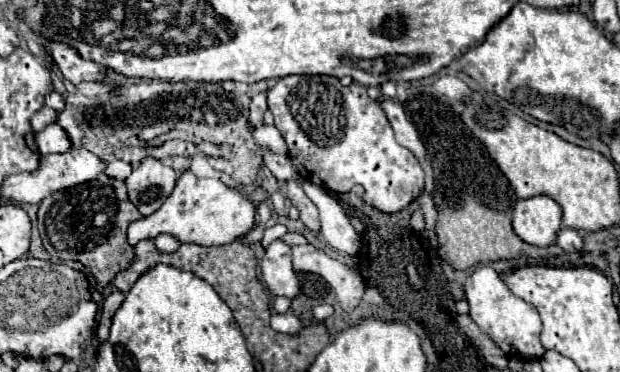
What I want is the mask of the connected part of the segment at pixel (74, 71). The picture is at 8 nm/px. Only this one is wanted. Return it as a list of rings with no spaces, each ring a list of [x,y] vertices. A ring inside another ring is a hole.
[[[48,42],[48,50],[64,78],[68,78],[72,84],[80,84],[84,80],[104,80],[100,66],[90,60],[84,60],[74,46],[64,42]]]

